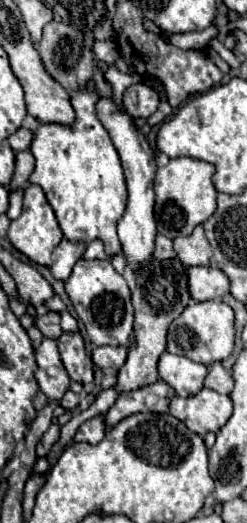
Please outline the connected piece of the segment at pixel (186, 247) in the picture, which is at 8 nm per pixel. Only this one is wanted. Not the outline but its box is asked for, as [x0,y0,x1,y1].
[175,226,211,266]

